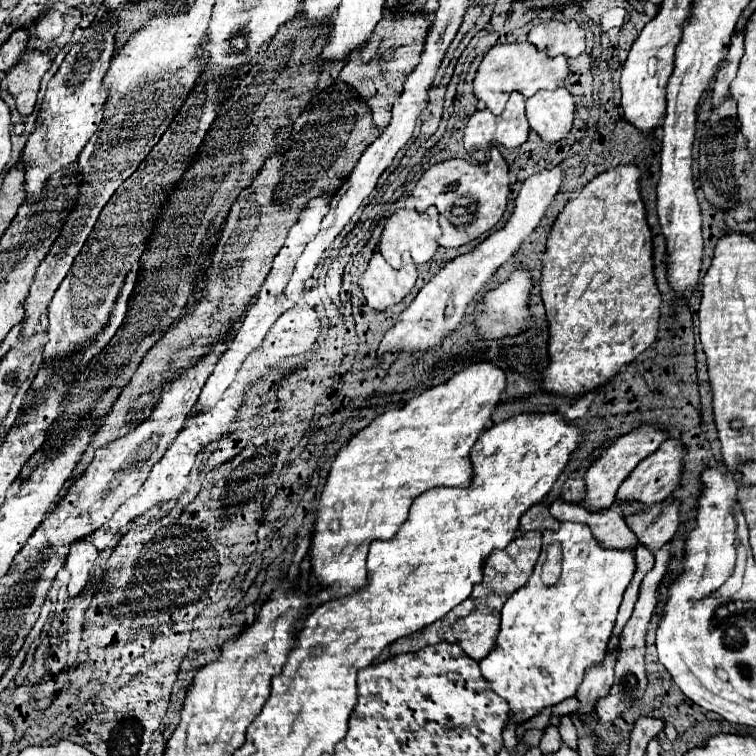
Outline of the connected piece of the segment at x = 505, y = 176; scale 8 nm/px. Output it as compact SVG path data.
M491 147L489 159L481 165L469 163L465 159L449 159L431 165L423 177L417 181L411 197L415 199L415 209L425 211L429 205L439 209L439 225L443 229L437 243L441 247L461 247L479 239L485 231L493 229L507 209L507 199L511 193L509 169L497 147Z

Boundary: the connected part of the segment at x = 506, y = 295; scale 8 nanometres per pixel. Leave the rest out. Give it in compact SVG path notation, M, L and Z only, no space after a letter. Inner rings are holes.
M517 269L497 289L485 293L483 303L477 307L477 319L475 319L475 327L477 327L479 335L483 335L485 339L501 339L505 335L517 333L531 317L529 315L529 291L531 291L529 273L525 269L523 271ZM481 329L485 329L485 331L481 331Z

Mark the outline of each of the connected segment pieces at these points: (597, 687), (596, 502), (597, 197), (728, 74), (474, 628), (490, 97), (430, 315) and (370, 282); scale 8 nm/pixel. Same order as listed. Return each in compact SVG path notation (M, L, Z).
M619 651L607 653L603 667L593 667L591 671L587 671L587 675L579 687L579 695L577 695L577 701L579 701L577 715L593 713L597 707L597 701L601 697L609 695L611 685L613 685L613 667L617 661L617 653Z
M641 425L639 429L623 435L621 439L617 439L609 449L605 449L595 461L593 465L587 469L585 473L585 499L581 501L581 505L591 511L597 513L601 509L609 509L615 503L615 491L619 489L619 485L623 483L623 479L637 467L637 463L651 455L655 449L659 449L659 445L665 441L667 433L655 429L653 425Z
M635 165L607 169L591 179L577 199L559 213L543 257L541 293L549 323L549 367L539 387L555 397L575 397L605 387L621 367L637 359L657 335L661 293L657 291L651 259L651 231L639 195L641 171Z
M729 49L723 61L719 63L715 85L713 85L713 105L719 105L723 97L729 93L729 85L737 75L737 65L739 65L741 55L743 55L743 49Z
M539 531L523 533L517 539L513 539L503 551L493 551L483 565L483 581L479 583L479 587L475 587L475 591L471 593L471 599L463 601L459 607L455 607L455 611L449 611L443 619L439 619L439 623L433 623L431 627L427 627L427 631L419 631L419 635L411 635L411 639L395 641L391 645L391 655L413 653L413 651L419 651L421 647L447 641L447 643L457 643L475 661L481 661L483 657L487 657L491 647L495 645L495 635L499 633L501 607L517 589L521 589L527 583L539 559L539 553L541 553Z
M499 43L485 53L477 69L473 89L475 89L475 97L485 101L487 109L493 115L499 115L503 113L509 93L519 91L525 97L531 97L541 89L557 89L559 83L567 79L567 75L569 75L569 65L565 57L551 59L547 57L545 51L535 49L531 43Z
M553 167L551 171L545 169L537 175L533 175L531 179L527 179L519 191L519 197L515 199L515 211L509 219L509 223L489 235L483 243L479 243L473 251L455 257L453 261L449 261L415 297L415 301L411 303L411 307L407 307L401 313L399 325L395 325L393 329L387 331L385 339L381 341L379 347L379 357L389 349L389 347L399 347L403 351L415 351L415 353L425 353L429 349L433 349L435 345L439 345L443 341L443 337L449 331L449 323L445 323L447 319L447 301L453 299L453 315L449 317L449 321L463 317L467 303L475 297L475 293L491 279L491 275L519 249L519 245L523 243L523 239L537 227L537 223L541 221L545 209L549 207L549 203L555 199L559 187L563 181L563 171L559 167Z
M375 255L365 273L359 279L359 287L367 299L367 305L375 311L385 311L387 307L399 303L415 285L417 269L413 263L393 269L383 255Z

